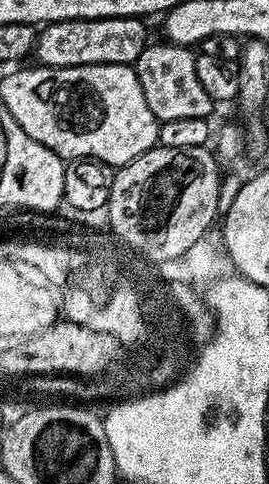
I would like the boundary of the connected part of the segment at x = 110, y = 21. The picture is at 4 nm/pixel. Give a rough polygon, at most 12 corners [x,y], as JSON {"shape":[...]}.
{"shape":[[137,16],[56,20],[38,33],[43,68],[128,64],[146,48]]}

